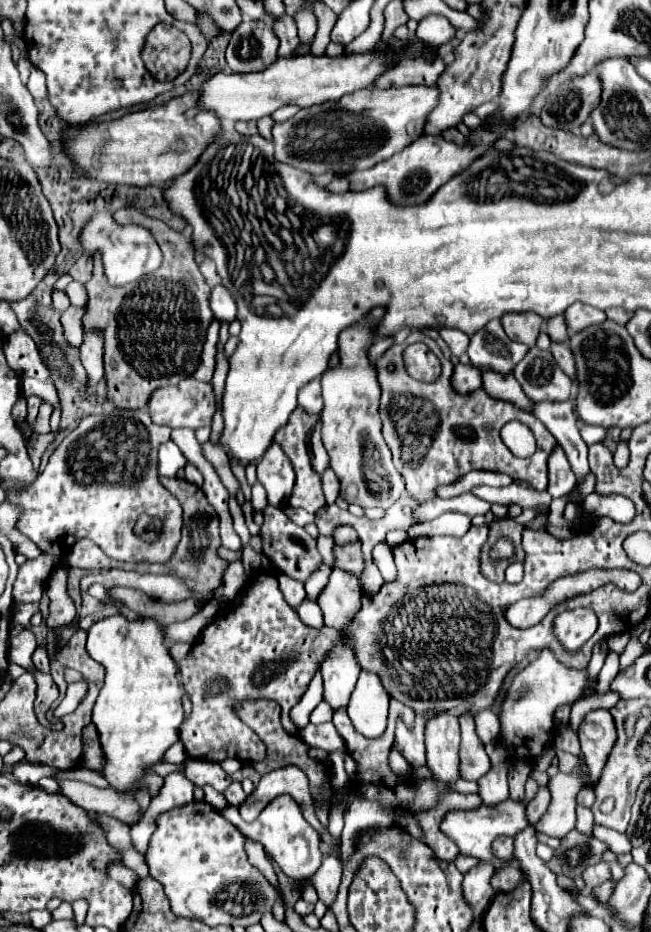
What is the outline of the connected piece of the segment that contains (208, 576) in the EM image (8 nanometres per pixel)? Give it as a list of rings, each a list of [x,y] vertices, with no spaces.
[[[160,477],[160,483],[174,493],[184,509],[184,525],[182,525],[182,539],[178,543],[176,553],[172,555],[172,559],[164,565],[154,565],[154,563],[138,563],[136,569],[144,571],[144,573],[162,573],[162,575],[176,575],[184,581],[184,585],[194,591],[196,595],[212,595],[218,587],[224,585],[224,573],[226,567],[230,565],[228,561],[224,561],[218,555],[218,547],[220,547],[220,537],[218,537],[218,515],[214,513],[214,507],[206,501],[206,495],[202,493],[200,487],[196,487],[194,483],[186,481],[186,479],[178,479],[178,477]]]

